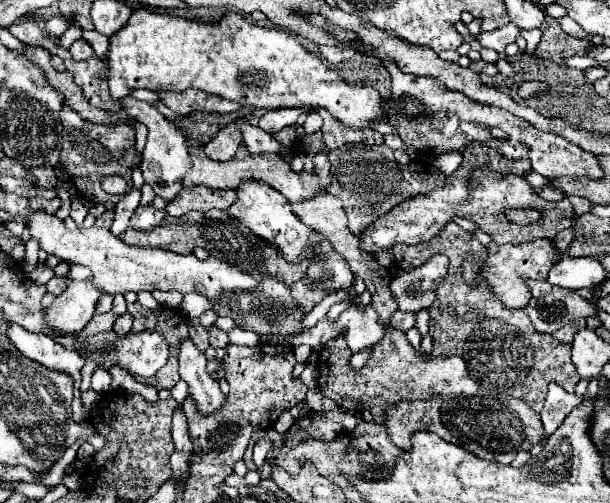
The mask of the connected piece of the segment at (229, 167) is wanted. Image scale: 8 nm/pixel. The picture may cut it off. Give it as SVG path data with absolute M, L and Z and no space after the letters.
M189 140L187 146L189 146L191 158L193 158L193 168L185 176L183 186L203 184L203 186L209 186L209 188L237 188L239 182L243 182L243 180L261 180L261 182L267 182L271 188L277 188L283 196L287 196L287 200L291 204L295 204L295 202L303 202L307 198L313 198L315 192L325 190L329 186L329 182L331 182L331 174L325 172L325 170L319 170L319 168L315 168L313 174L307 174L307 172L299 172L297 174L297 172L293 172L289 168L289 164L277 154L249 154L245 150L245 146L241 146L237 150L235 158L231 158L229 162L215 162L215 160L209 160L205 156L201 142Z

